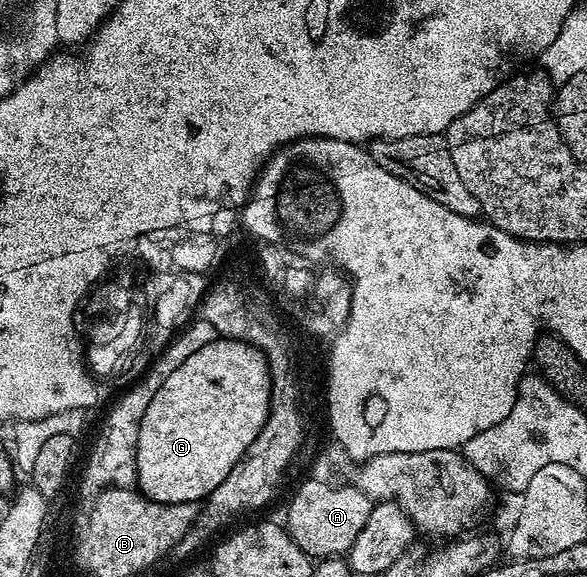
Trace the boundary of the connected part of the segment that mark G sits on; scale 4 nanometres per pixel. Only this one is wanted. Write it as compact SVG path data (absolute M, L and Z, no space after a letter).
M216 336L213 342L205 341L192 356L186 358L181 365L162 383L162 388L155 393L154 398L150 401L150 406L146 414L142 416L141 426L138 428L137 440L137 468L136 483L138 490L144 497L154 502L164 502L166 505L181 505L184 502L191 504L207 499L209 495L218 488L218 484L230 476L230 468L238 464L238 460L254 444L258 432L262 432L262 424L266 424L268 419L268 409L272 399L272 376L268 370L267 360L264 358L264 352L256 346L252 346L247 340L241 340L236 336Z

